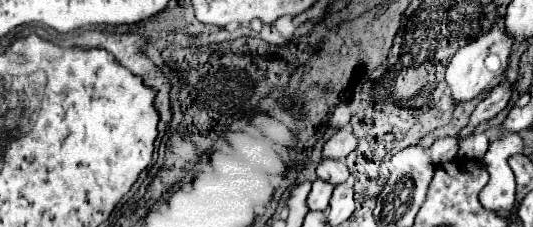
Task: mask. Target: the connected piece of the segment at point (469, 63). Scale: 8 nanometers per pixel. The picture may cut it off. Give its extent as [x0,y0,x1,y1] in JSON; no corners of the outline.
[447,21,515,103]

